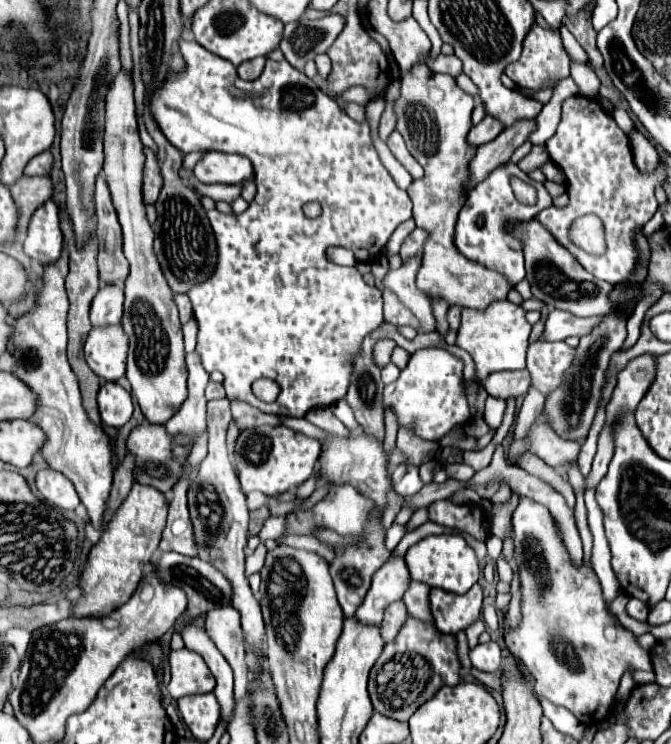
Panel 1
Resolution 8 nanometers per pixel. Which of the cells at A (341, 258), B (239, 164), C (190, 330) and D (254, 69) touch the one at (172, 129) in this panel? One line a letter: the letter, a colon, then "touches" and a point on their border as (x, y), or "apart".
A: touches (336, 262)
B: touches (237, 154)
C: touches (197, 331)
D: touches (254, 78)

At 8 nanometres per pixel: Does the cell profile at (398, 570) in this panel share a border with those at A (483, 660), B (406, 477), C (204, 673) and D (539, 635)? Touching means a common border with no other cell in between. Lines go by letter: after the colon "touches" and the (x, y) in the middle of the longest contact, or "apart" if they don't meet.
A: apart
B: apart
C: apart
D: apart

